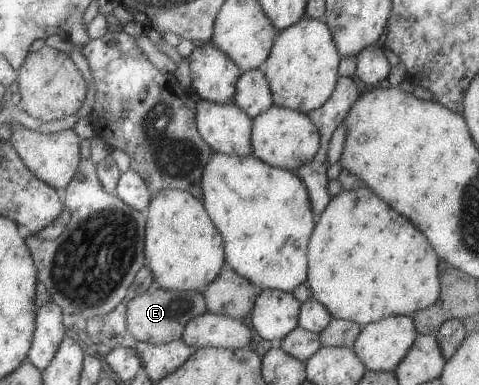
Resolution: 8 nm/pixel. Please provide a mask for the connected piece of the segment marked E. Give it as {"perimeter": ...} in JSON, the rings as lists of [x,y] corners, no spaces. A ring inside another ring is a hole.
{"perimeter":[[[152,286],[127,302],[125,319],[128,332],[136,341],[161,345],[180,339],[184,325],[206,310],[204,299],[198,291],[175,291]]]}

